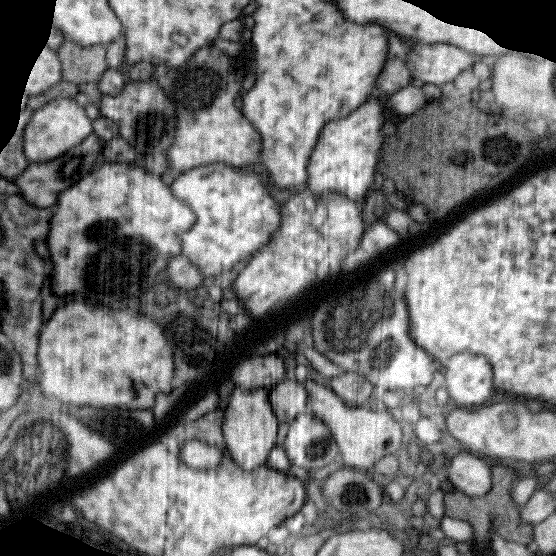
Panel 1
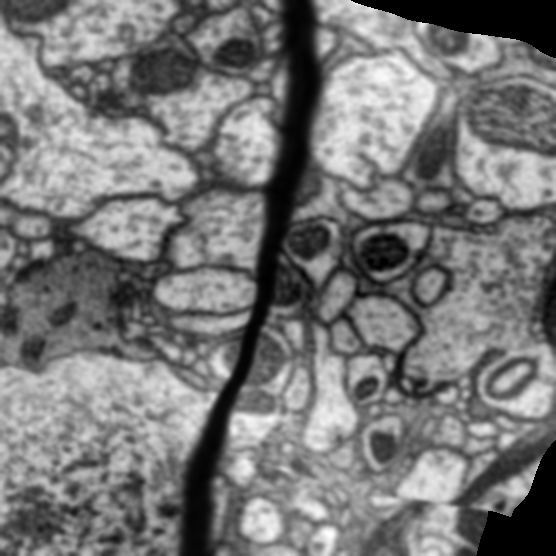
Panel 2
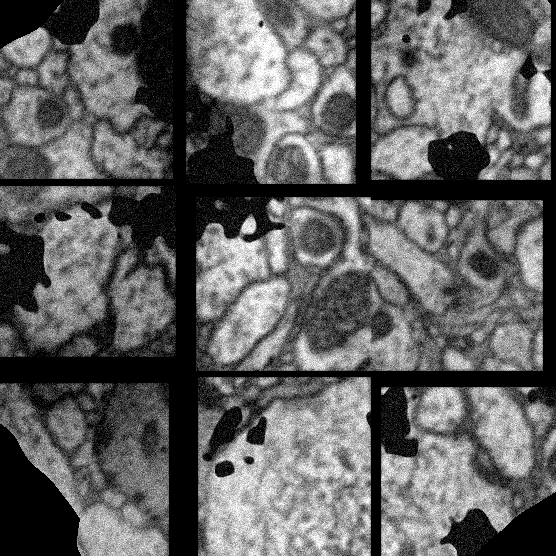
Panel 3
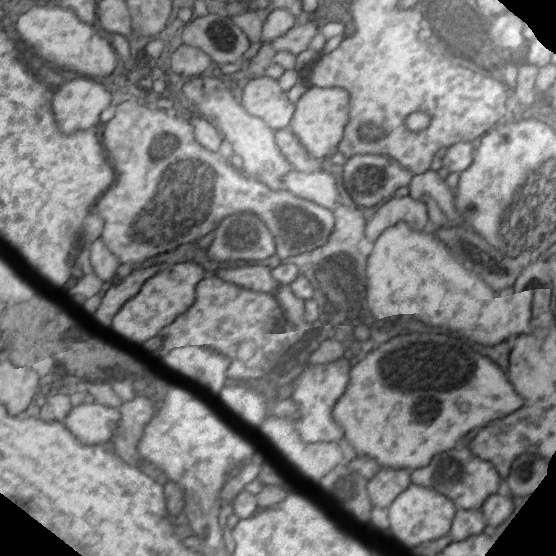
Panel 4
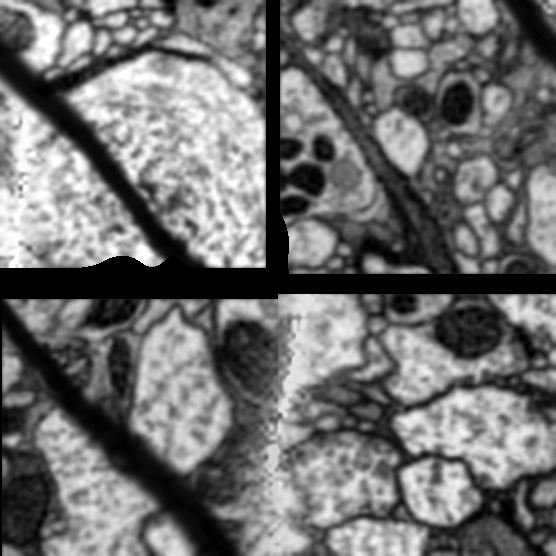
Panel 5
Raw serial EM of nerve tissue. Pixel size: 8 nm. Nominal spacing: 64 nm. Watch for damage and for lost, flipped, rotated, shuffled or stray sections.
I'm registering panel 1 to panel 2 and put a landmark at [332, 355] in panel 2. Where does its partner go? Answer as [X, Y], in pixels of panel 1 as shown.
[301, 401]

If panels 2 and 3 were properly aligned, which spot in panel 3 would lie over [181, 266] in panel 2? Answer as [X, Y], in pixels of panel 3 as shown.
[215, 326]

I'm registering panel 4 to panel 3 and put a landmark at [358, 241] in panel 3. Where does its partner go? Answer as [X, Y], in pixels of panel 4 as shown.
[243, 189]

